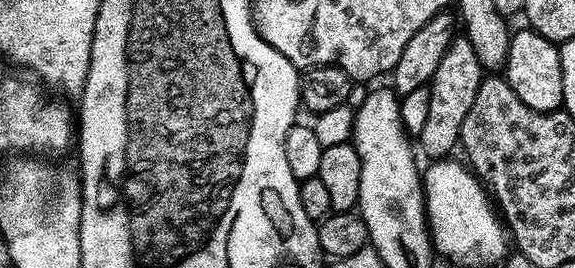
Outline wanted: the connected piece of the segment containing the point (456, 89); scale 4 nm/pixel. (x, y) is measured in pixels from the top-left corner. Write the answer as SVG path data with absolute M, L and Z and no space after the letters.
M466 37L452 38L451 44L445 49L445 55L437 65L429 84L431 92L429 93L429 114L425 116L425 129L417 137L417 143L423 146L423 151L428 155L428 160L438 161L452 154L451 150L456 150L459 143L459 134L461 125L465 121L465 113L469 113L473 105L473 97L477 97L477 89L483 84L485 78L485 68L477 61L477 53L473 53L473 45L469 43Z

